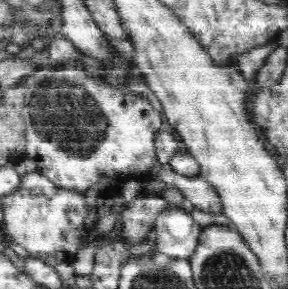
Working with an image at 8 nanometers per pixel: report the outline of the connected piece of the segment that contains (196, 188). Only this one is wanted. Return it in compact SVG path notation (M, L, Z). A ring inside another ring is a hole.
M161 163L161 166L157 166L157 170L153 170L153 176L157 180L163 180L166 184L177 187L184 198L192 202L200 211L213 213L218 217L223 214L220 196L205 177L177 174L169 163Z

